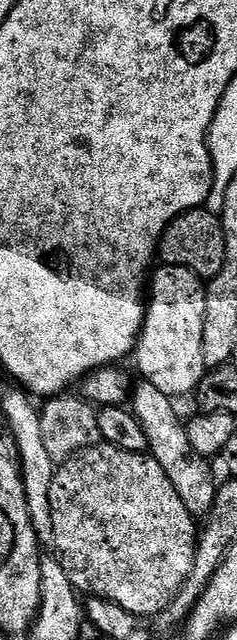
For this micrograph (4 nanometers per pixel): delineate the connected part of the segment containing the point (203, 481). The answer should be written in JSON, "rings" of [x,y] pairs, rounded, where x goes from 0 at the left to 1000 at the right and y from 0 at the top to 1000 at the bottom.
{"rings":[[[603,595],[570,600],[549,619],[549,641],[570,648],[582,664],[599,664],[599,677],[616,677],[624,691],[620,709],[700,733],[700,745],[717,745],[717,758],[734,758],[768,789],[814,808],[869,808],[895,798],[903,777],[920,759],[920,747],[895,738],[899,725],[819,708],[819,695],[802,695],[793,669],[781,656],[759,656],[743,644],[730,619],[684,614],[684,608],[650,608],[650,602]]]}

